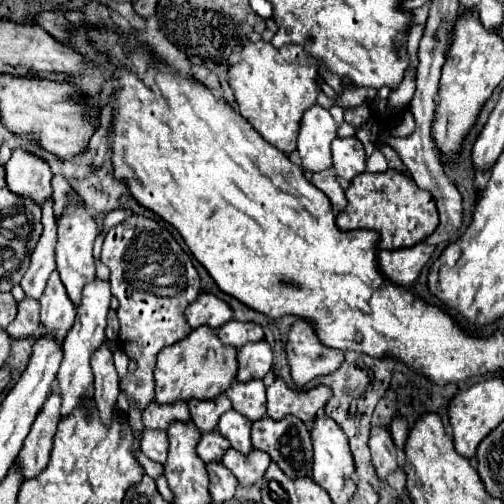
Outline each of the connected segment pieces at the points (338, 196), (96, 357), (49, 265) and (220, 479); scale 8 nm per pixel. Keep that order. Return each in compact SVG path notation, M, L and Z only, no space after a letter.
M327 168L327 170L321 170L317 172L311 182L331 200L331 206L333 206L333 212L341 212L345 206L347 206L347 200L345 200L345 194L343 194L343 188L333 172L333 168Z
M105 342L93 352L91 366L95 376L95 402L101 412L101 420L109 424L109 416L113 416L113 406L117 404L119 378L113 366L113 352Z
M53 198L43 204L43 234L31 254L31 266L25 272L21 286L25 296L39 300L43 296L49 274L55 270L55 244L57 244L57 218L53 212Z
M209 462L207 472L209 472L209 478L211 478L209 492L211 492L213 502L229 500L235 494L235 488L239 486L233 472L229 472L229 468L225 468L223 462Z

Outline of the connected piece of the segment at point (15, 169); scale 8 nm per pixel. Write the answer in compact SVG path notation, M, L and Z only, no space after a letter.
M15 148L13 156L5 164L7 182L13 192L19 192L23 196L29 196L43 204L51 196L51 168L49 164L27 152L25 148Z

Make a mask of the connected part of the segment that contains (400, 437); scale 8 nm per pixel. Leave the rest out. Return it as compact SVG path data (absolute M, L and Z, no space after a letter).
M395 418L395 420L391 422L391 436L393 436L395 446L403 450L405 438L409 436L409 426L407 426L407 422L405 422L403 418Z

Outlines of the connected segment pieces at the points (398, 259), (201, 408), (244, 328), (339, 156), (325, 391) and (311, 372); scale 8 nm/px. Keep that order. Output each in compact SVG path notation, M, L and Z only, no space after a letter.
M417 244L411 248L399 248L399 250L379 250L379 270L381 274L395 286L409 286L421 272L421 268L429 262L433 254L433 246Z
M219 394L213 400L189 400L189 410L191 410L191 420L197 424L201 434L205 434L217 428L221 414L231 410L231 404L225 394Z
M229 320L217 330L217 336L221 338L223 344L229 344L233 348L241 348L247 342L253 340L263 340L263 328L257 322L239 322L239 320Z
M337 136L331 144L333 152L333 168L339 178L351 182L357 174L365 172L365 150L363 144L355 136L341 138Z
M275 378L267 388L267 416L279 420L287 414L297 416L303 422L311 422L317 412L327 404L331 390L323 384L311 390L293 390L283 378Z
M297 318L289 332L287 358L291 366L291 376L299 388L315 376L337 370L345 360L341 352L321 344L313 324L303 318Z

